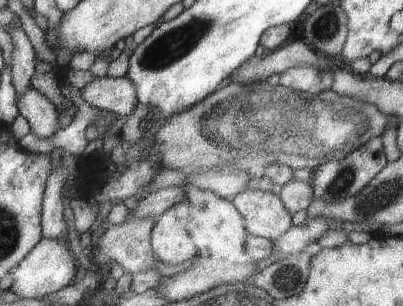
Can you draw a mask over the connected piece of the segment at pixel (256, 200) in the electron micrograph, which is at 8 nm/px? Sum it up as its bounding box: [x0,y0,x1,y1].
[231,189,293,240]

